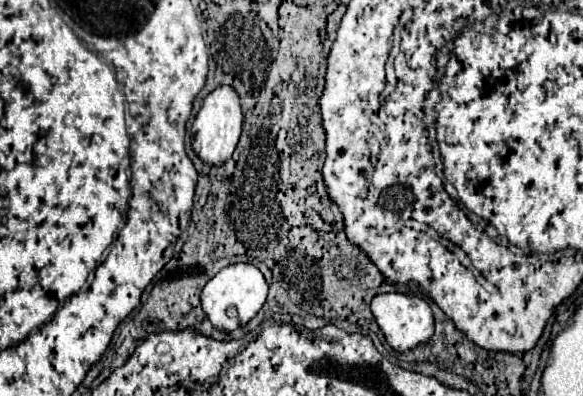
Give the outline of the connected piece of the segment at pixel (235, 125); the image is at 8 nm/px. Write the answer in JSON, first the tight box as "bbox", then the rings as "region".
{"bbox":[193,86,243,166],"region":[[[221,86],[217,90],[213,90],[199,114],[195,116],[195,122],[193,122],[193,150],[195,154],[207,164],[207,166],[223,166],[231,156],[233,156],[233,150],[239,142],[239,136],[241,136],[241,122],[243,122],[243,114],[241,114],[241,106],[239,106],[239,98],[237,98],[237,92],[231,88],[231,86]]]}

